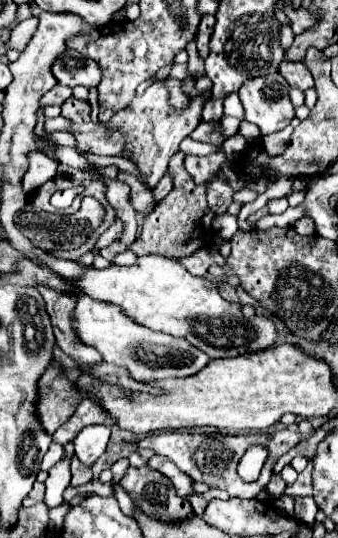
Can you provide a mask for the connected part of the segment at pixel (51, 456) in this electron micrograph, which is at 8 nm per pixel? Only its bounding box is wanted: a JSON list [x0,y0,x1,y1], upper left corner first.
[41,443,63,471]

